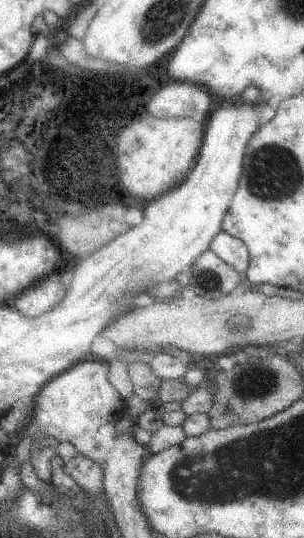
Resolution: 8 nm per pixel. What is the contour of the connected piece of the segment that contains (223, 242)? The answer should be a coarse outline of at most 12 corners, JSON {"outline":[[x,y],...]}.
{"outline":[[218,231],[208,249],[244,278],[249,256],[242,241]]}

